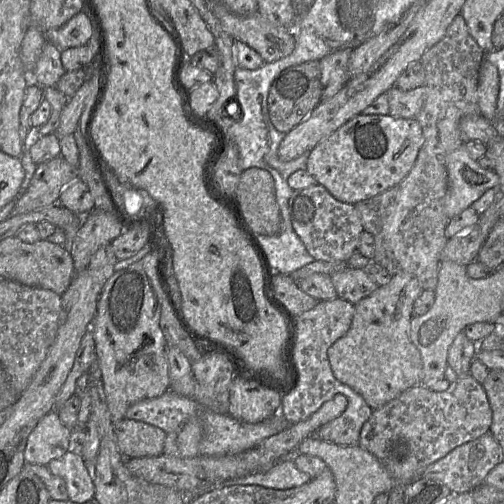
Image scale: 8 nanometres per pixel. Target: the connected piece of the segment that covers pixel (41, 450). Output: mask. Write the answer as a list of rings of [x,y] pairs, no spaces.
[[[58,411],[47,413],[36,425],[28,437],[24,457],[28,464],[47,466],[70,451],[72,430],[60,420]]]

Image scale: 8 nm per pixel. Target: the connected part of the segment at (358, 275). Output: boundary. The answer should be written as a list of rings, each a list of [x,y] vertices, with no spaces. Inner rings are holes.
[[[346,268],[331,278],[338,297],[354,305],[378,288],[363,269]]]

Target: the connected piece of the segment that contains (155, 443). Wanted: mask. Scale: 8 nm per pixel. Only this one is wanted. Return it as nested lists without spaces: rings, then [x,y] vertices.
[[[132,419],[114,423],[114,433],[118,450],[125,459],[161,455],[167,435],[156,426]]]

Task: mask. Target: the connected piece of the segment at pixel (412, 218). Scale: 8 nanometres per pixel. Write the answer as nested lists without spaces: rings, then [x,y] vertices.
[[[458,14],[449,25],[444,37],[422,56],[420,63],[425,71],[427,95],[416,119],[423,133],[423,144],[417,159],[404,180],[393,188],[372,198],[353,204],[357,209],[364,230],[371,233],[375,240],[375,255],[372,261],[385,268],[392,276],[409,272],[419,280],[423,290],[435,291],[441,253],[449,240],[445,234],[448,223],[444,210],[448,189],[446,168],[447,156],[462,146],[464,141],[460,133],[460,121],[470,114],[480,114],[478,104],[478,79],[485,52],[469,33],[462,14]]]

